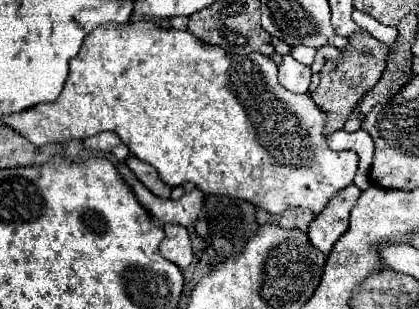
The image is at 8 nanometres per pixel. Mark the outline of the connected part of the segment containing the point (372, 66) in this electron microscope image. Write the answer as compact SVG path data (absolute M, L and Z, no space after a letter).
M360 30L350 36L350 46L342 50L342 58L328 60L324 64L324 68L320 70L320 84L312 92L312 98L328 114L328 128L324 130L326 134L334 132L336 128L342 128L348 120L348 114L358 104L358 100L380 80L380 76L386 68L388 52L390 52L390 48L386 44L378 42L368 32Z

